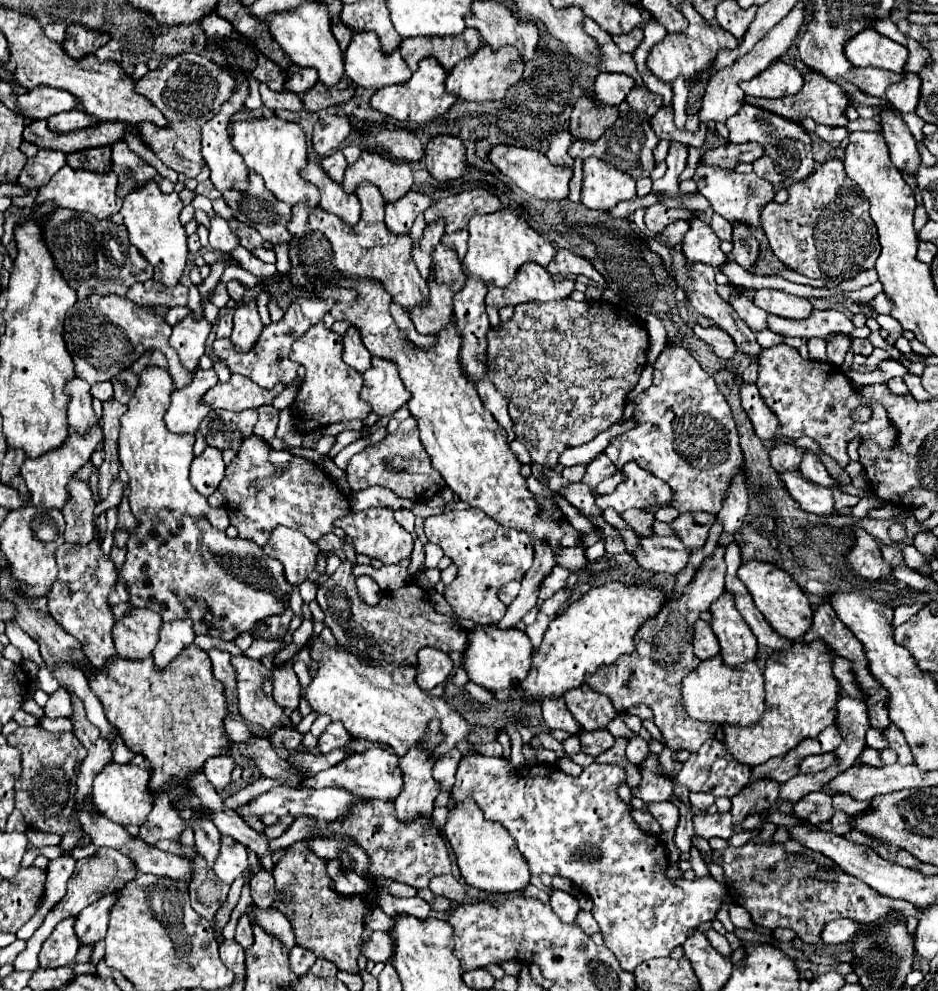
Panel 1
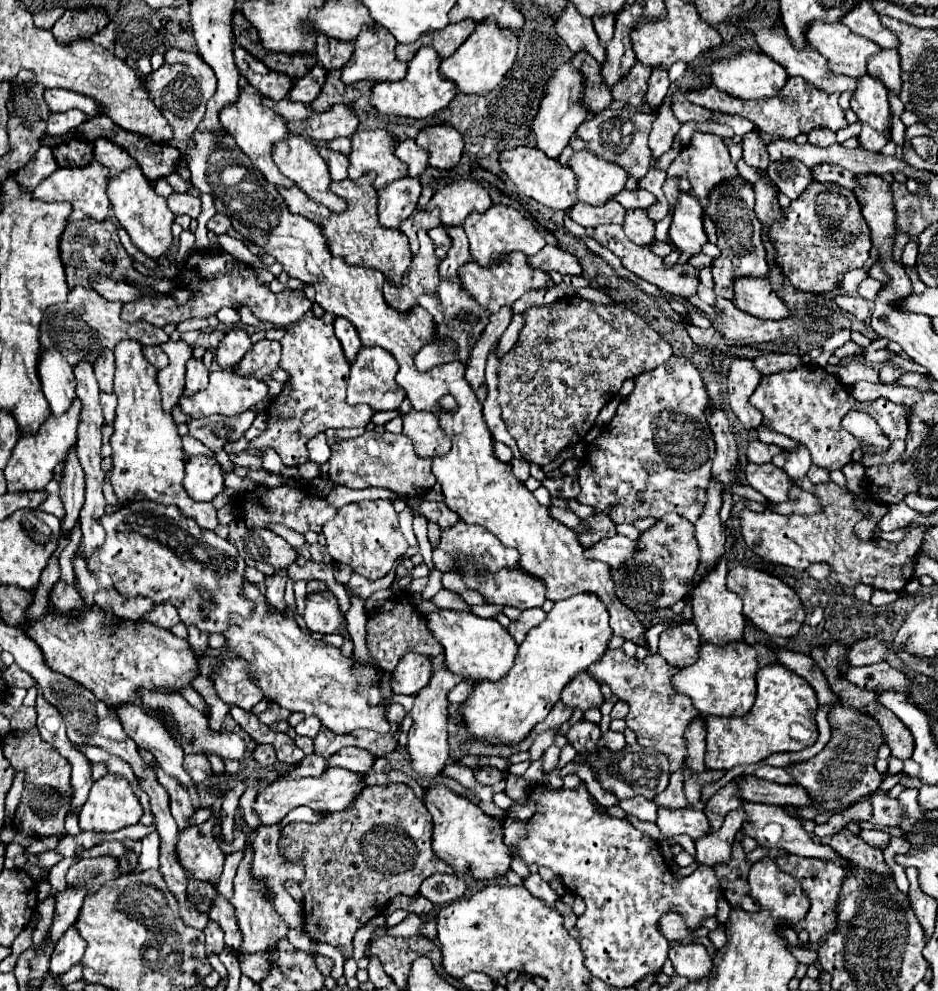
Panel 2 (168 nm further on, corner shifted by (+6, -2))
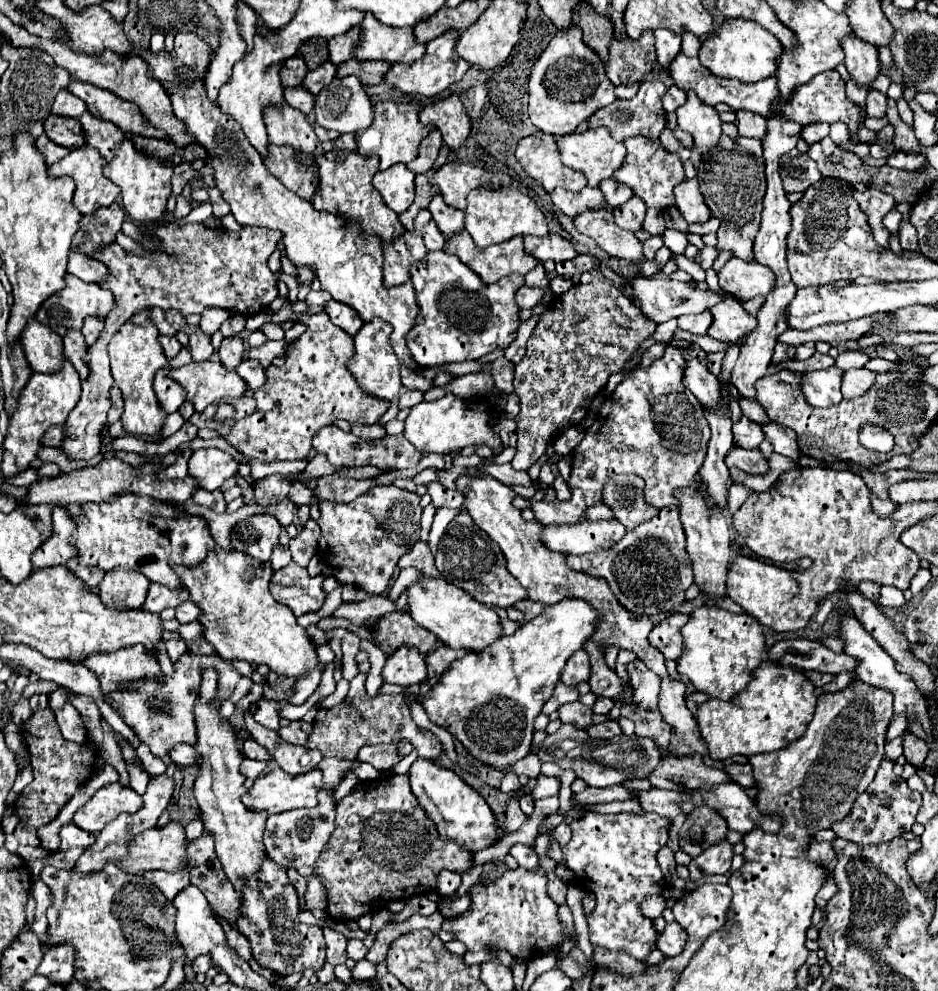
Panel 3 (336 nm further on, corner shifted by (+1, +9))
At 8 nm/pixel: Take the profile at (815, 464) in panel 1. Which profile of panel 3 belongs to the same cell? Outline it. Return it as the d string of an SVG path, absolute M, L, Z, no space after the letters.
M769 422L769 424L763 424L763 432L765 432L767 440L773 444L775 452L779 452L791 460L799 460L801 452L799 452L799 444L797 444L797 434L791 428Z

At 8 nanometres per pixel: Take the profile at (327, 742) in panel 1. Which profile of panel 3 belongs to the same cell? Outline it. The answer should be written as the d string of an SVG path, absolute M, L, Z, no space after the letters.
M293 720L287 728L279 728L279 736L283 740L287 740L289 744L301 744L301 746L305 746L307 734L301 730L301 724L303 724L303 720Z

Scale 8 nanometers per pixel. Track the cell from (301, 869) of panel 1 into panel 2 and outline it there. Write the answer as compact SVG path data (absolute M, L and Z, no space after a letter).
M390 785L390 787L366 787L366 791L362 791L362 795L358 795L358 799L354 803L350 803L350 807L346 807L346 811L340 813L324 813L326 819L318 825L310 825L310 823L290 823L284 827L282 833L282 849L284 855L288 859L304 859L304 867L306 867L306 881L300 883L302 893L304 893L304 931L310 935L312 941L322 941L322 943L330 943L336 949L340 949L340 953L344 957L352 957L352 937L354 933L366 925L370 919L374 919L388 903L392 897L396 895L408 895L414 897L418 895L418 889L422 885L422 881L434 873L454 873L454 869L450 865L446 865L444 861L440 861L434 851L432 851L432 817L428 813L428 809L424 807L424 803L414 795L412 789L408 789L406 785Z

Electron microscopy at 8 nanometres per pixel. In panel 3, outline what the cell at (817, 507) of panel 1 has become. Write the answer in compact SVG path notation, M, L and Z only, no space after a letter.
M733 448L727 454L727 466L737 466L747 474L767 474L769 472L769 462L759 450Z

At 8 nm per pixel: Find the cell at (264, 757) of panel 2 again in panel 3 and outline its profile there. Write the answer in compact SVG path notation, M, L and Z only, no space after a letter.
M247 738L243 742L243 754L245 754L245 758L253 758L253 760L269 760L271 758L269 752L259 742L255 742L253 738Z

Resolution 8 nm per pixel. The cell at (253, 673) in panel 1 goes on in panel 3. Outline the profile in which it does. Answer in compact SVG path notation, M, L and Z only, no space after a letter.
M249 710L245 712L245 726L251 732L251 736L267 748L271 758L277 760L277 764L285 772L291 772L291 774L309 772L311 768L317 768L317 764L323 758L319 750L311 750L305 746L295 746L295 744L285 742L283 738L279 738L279 734L275 730L269 730L263 724L255 722L253 712L249 712Z

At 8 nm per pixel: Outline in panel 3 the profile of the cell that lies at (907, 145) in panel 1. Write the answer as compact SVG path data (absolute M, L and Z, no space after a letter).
M849 36L847 40L843 40L843 52L845 66L851 78L857 82L859 88L871 92L871 82L881 74L877 48L871 48L871 44L863 44L863 40L859 40L857 36Z

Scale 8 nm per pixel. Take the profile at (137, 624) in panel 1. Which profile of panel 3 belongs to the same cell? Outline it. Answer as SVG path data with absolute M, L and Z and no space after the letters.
M113 568L111 572L105 574L97 588L103 604L111 608L131 610L139 608L145 602L149 584L151 582L141 572L129 568Z

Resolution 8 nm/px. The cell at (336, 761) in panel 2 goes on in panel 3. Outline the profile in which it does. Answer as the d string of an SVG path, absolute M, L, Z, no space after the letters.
M375 744L375 746L363 746L357 754L359 760L373 764L377 770L387 770L393 764L401 760L401 756L395 752L393 744Z

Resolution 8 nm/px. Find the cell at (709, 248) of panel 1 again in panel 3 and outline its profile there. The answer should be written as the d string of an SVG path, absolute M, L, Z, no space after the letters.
M691 178L675 186L675 204L681 212L681 216L689 224L703 224L711 218L711 212L703 200L703 194L699 190L699 180Z

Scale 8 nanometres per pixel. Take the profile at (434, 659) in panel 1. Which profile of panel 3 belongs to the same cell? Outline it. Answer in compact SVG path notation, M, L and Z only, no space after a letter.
M401 646L395 650L383 668L383 680L399 686L413 686L427 680L425 656L413 646Z

